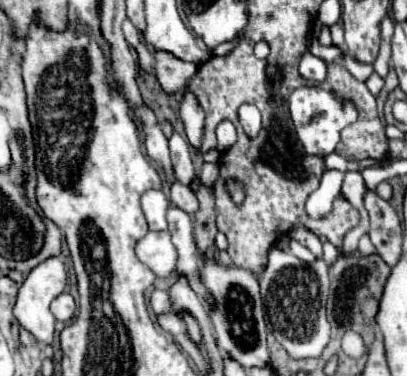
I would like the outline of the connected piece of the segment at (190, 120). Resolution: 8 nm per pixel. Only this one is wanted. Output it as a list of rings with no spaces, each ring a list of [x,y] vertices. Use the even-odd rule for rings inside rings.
[[[191,91],[183,93],[181,105],[179,105],[179,115],[185,125],[189,145],[193,147],[193,151],[197,155],[201,155],[201,141],[203,141],[203,133],[205,133],[205,113],[199,105],[197,95],[193,95]]]

